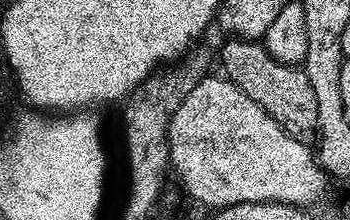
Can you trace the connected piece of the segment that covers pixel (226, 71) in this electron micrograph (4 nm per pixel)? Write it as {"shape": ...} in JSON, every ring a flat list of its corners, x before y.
{"shape":[[233,36,225,40,227,42,222,46,221,73,232,84,236,84,236,88,240,88,248,100,256,100,264,112,271,114,282,131,291,134,298,142,313,143,318,132,316,96,312,92,312,84,308,84,305,70,276,60,266,51,261,41]]}

